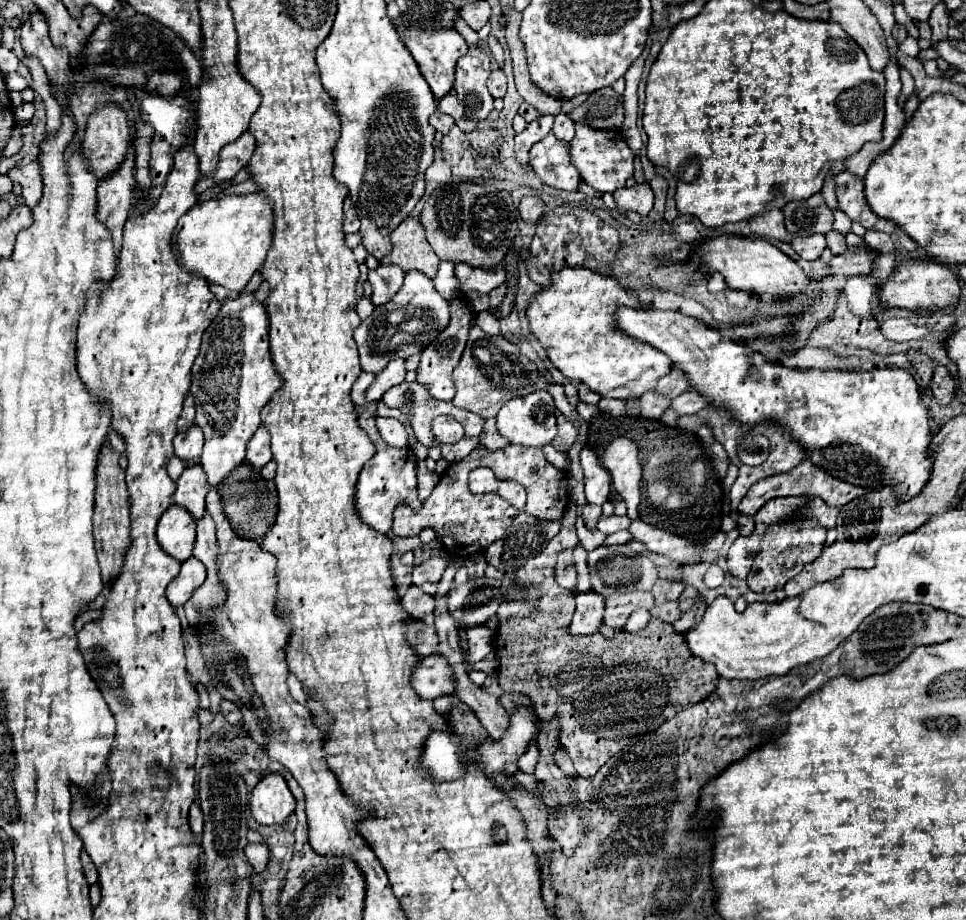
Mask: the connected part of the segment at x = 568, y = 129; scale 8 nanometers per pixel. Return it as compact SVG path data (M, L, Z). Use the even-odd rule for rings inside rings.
M560 113L560 115L556 115L552 133L554 133L558 139L562 139L562 141L570 141L570 139L574 137L574 121L570 119L568 113Z

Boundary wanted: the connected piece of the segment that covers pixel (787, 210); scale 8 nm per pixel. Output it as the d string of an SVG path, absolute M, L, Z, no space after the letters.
M816 193L804 201L788 203L784 209L784 223L790 235L808 237L814 233L832 231L834 215L830 207L824 203L822 193Z

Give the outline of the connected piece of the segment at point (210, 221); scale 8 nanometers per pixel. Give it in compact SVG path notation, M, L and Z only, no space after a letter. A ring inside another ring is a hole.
M260 193L210 199L194 205L186 215L180 217L178 231L174 237L176 259L184 271L204 277L208 283L222 285L230 291L242 291L242 287L250 281L250 277L258 271L258 267L266 259L266 253L270 249L270 233L272 233L272 207L270 201L264 199Z

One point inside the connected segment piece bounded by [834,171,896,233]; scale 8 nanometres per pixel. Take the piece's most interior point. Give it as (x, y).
(851, 199)

